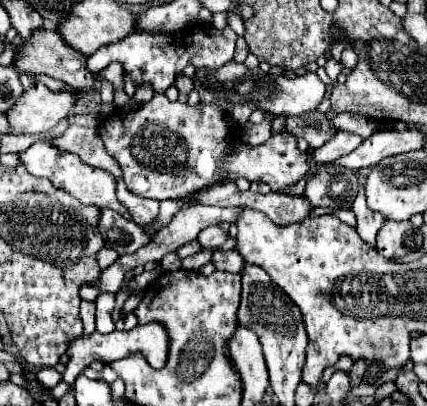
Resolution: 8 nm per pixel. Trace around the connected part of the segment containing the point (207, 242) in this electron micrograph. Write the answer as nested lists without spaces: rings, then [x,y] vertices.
[[[209,226],[199,234],[199,244],[205,248],[219,248],[229,238],[227,232],[223,232],[219,226]]]

